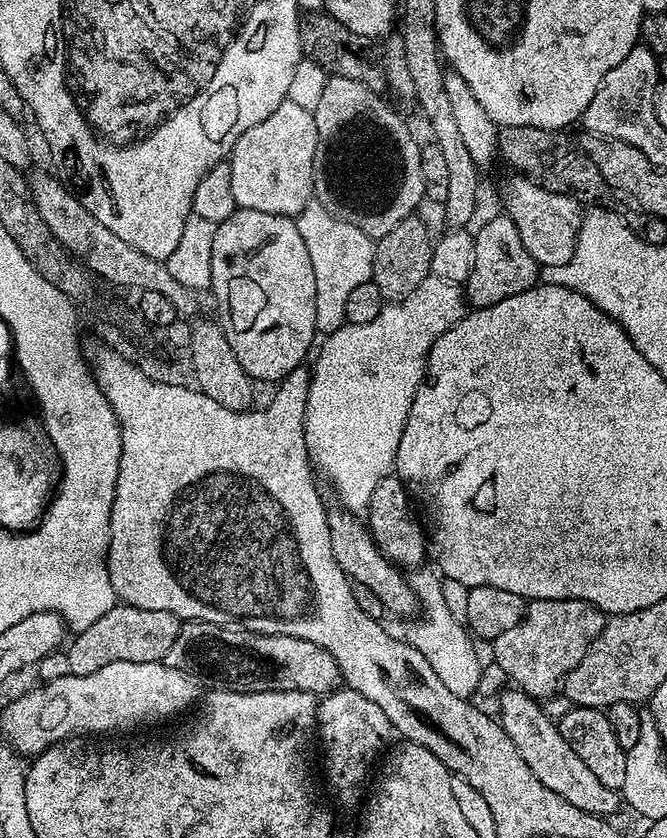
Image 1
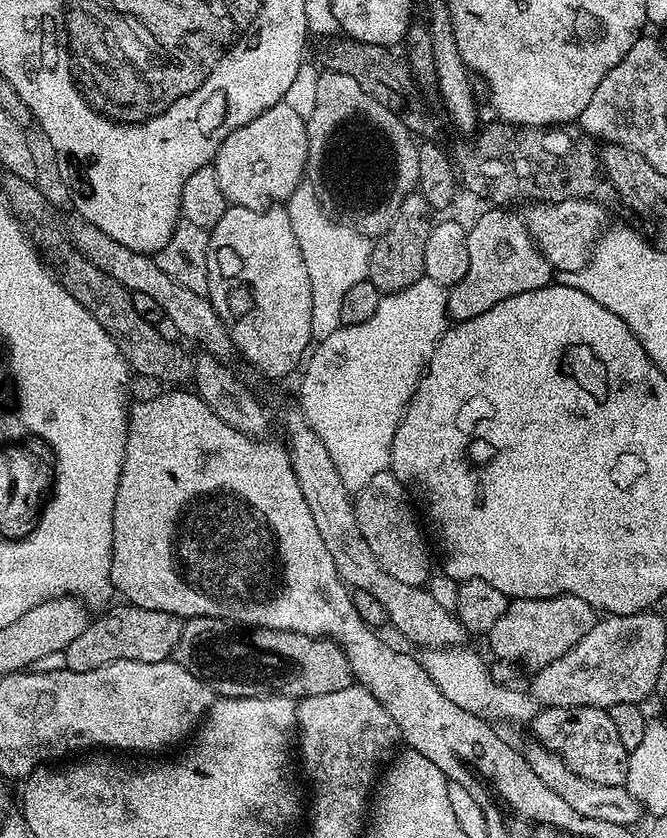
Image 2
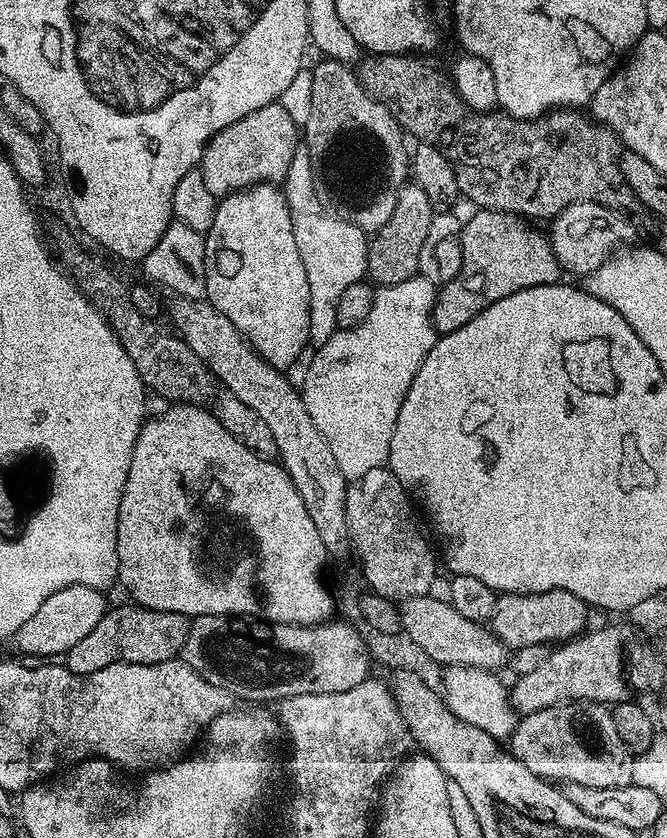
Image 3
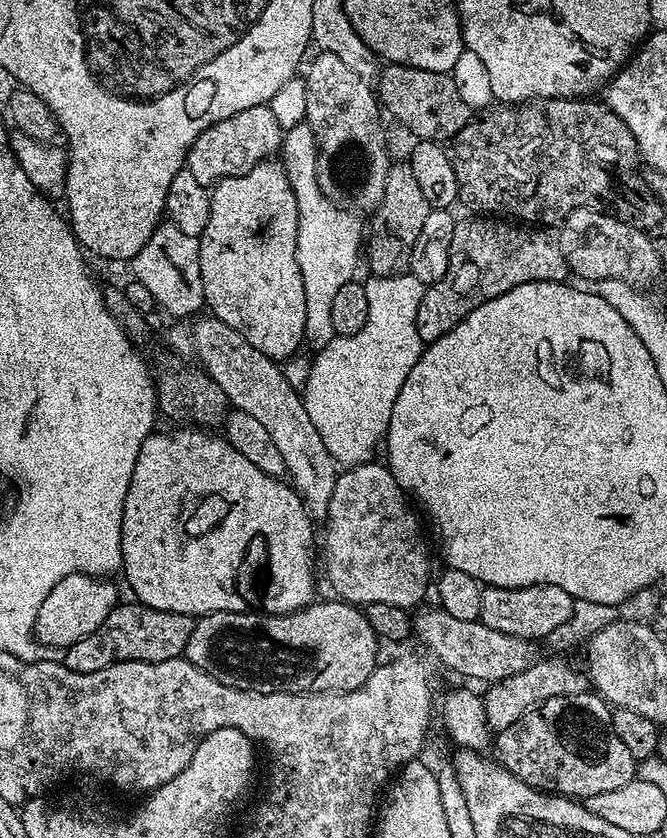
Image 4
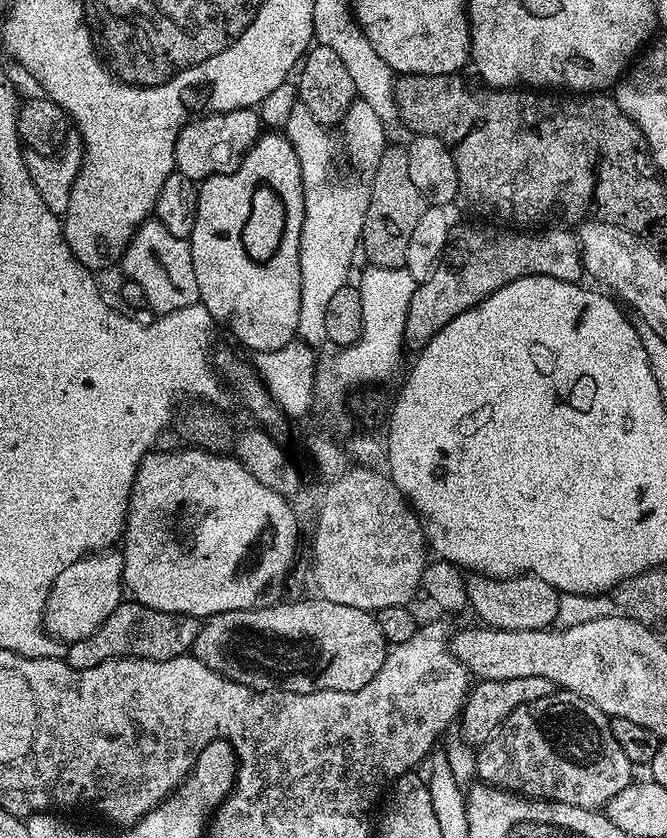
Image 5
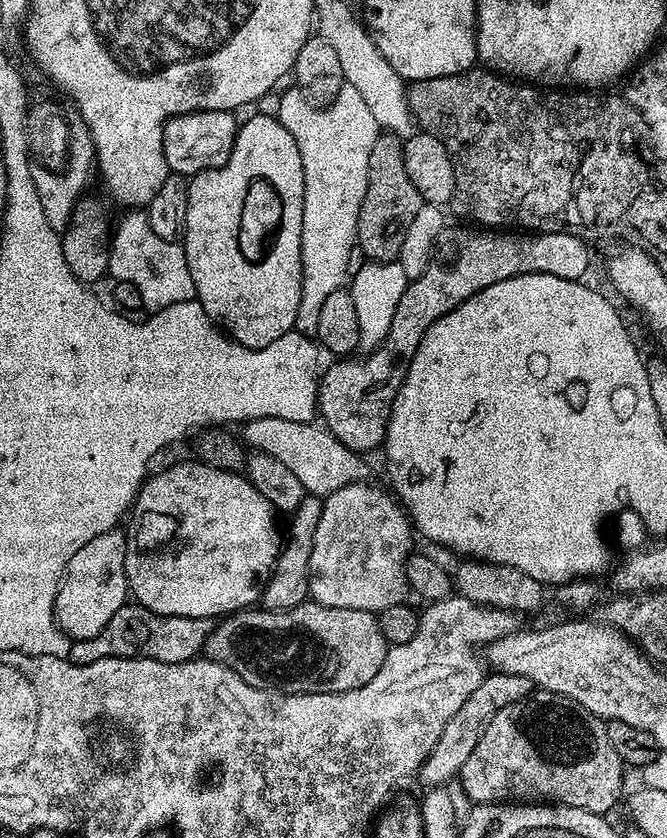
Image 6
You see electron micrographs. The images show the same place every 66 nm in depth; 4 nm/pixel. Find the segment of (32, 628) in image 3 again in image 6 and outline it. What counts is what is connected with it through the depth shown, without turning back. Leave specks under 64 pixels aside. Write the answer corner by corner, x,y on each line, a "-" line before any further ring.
113,530
98,534
98,538
90,538
90,542
70,558
54,602
56,625
68,635
69,641
94,638
94,634
100,633
102,626
106,626
129,599
127,553
128,536

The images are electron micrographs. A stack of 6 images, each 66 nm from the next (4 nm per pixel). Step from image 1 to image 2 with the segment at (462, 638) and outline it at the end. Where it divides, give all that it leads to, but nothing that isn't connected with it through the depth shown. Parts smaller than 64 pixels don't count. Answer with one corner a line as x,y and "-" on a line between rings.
457,646
443,650
432,650
423,657
424,669
434,678
434,682
454,702
454,706
462,706
470,714
480,716
483,720
497,722
496,720
524,720
531,721
534,715
534,704
527,695
515,692
512,688
503,688
492,681
484,660
476,652
471,652
468,646

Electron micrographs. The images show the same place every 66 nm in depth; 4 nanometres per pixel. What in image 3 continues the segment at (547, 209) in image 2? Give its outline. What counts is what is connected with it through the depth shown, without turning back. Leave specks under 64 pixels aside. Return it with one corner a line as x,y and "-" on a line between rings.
578,202
566,206
560,215
551,221
550,239
552,249
558,258
561,269
572,276
587,278
591,272
598,270
621,246
633,243
636,228
627,215
621,214
615,208
607,208
605,204
594,202

